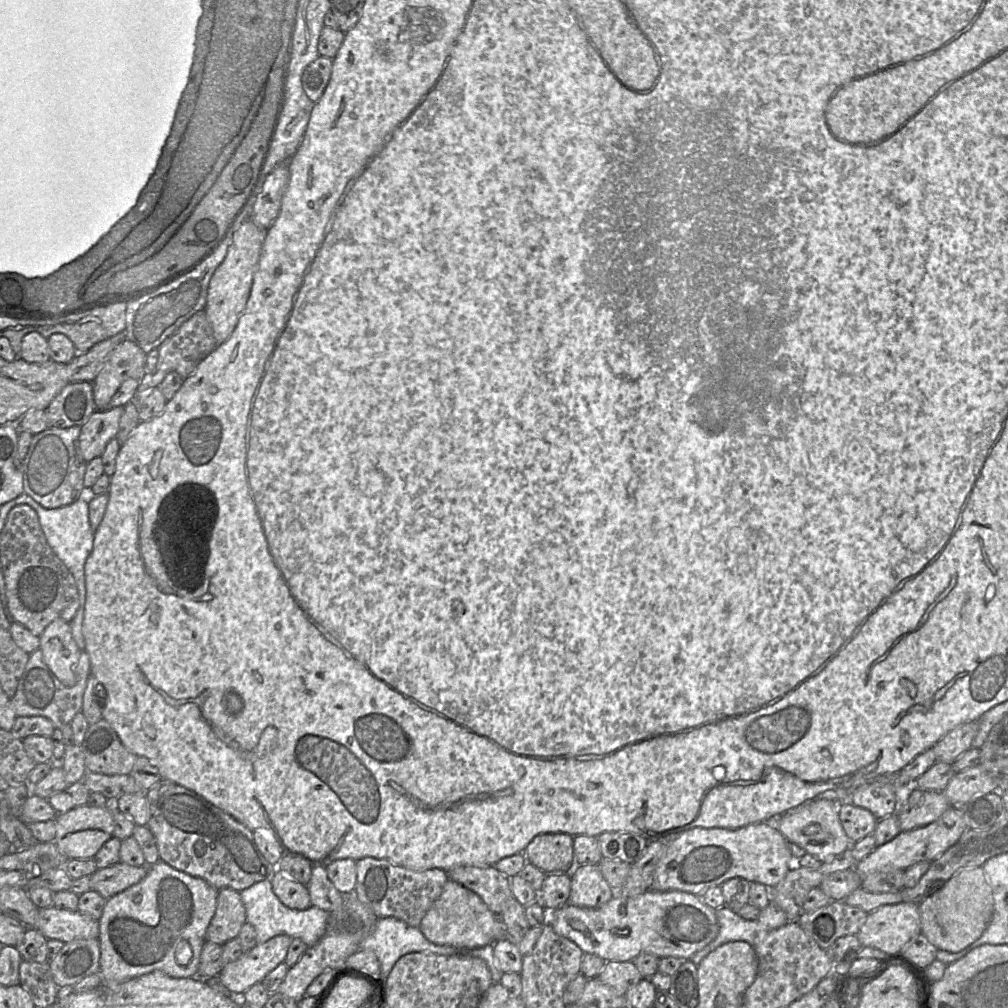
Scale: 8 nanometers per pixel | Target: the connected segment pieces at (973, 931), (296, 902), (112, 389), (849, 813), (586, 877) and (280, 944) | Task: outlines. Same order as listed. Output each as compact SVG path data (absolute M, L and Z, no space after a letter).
M982 867L963 869L944 882L942 890L935 892L919 904L921 933L938 950L957 953L978 940L988 927L994 912L992 888Z
M274 869L270 882L274 894L288 908L305 910L312 906L307 887L290 879L280 870Z
M123 340L117 346L93 381L97 410L106 410L124 381L142 380L146 374L146 357L147 354L129 340Z
M851 803L838 804L841 825L852 843L874 833L878 820L867 809Z
M575 865L571 871L569 904L582 908L599 908L617 892L604 879L598 865Z
M278 935L246 951L237 960L223 966L218 980L227 992L243 995L281 963L285 963L289 946L294 938Z

